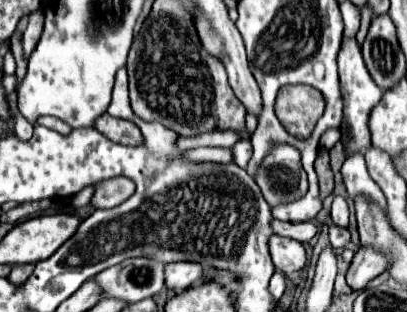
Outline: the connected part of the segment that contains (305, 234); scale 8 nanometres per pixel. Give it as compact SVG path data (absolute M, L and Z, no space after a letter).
M271 220L271 228L279 236L293 238L297 242L309 242L317 234L317 226L313 222L281 222L281 220Z

